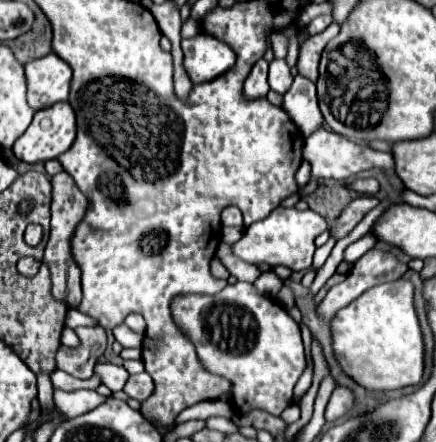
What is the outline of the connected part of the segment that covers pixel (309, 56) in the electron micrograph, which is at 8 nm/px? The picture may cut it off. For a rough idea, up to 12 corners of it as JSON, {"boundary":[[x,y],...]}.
{"boundary":[[332,23],[312,35],[298,57],[298,73],[318,79],[318,63],[326,43],[340,33]]}

